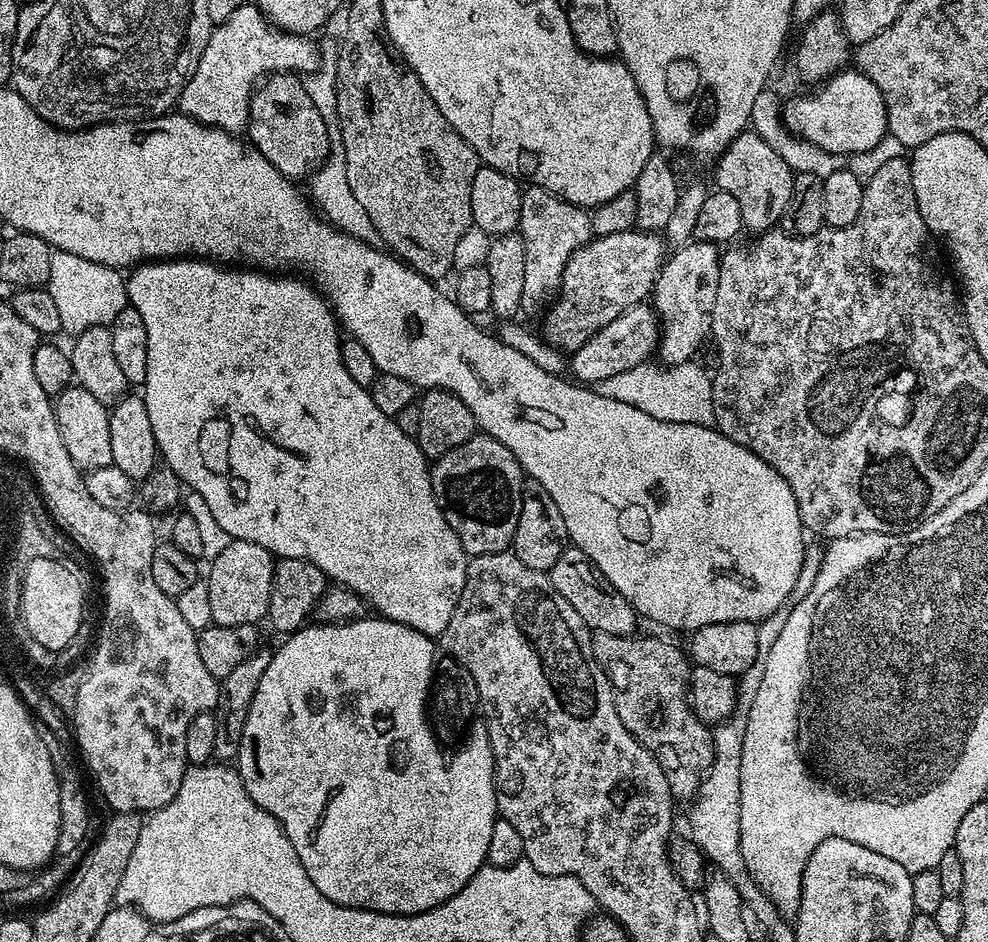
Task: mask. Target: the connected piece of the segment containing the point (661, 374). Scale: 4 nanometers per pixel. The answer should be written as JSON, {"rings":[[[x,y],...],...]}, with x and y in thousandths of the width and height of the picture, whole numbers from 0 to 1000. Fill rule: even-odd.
{"rings":[[[653,384],[642,389],[642,393],[630,393],[630,397],[621,397],[621,401],[607,404],[605,414],[611,420],[626,423],[626,427],[638,427],[638,431],[646,431],[658,444],[670,444],[670,448],[694,448],[716,454],[724,451],[723,427],[721,426],[721,399],[705,384],[667,389],[663,391],[660,384]]]}

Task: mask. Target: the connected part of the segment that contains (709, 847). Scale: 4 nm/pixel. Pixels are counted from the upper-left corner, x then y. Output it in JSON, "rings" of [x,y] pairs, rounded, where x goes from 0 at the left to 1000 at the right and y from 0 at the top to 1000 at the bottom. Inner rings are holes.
{"rings":[[[818,607],[811,608],[805,625],[801,627],[799,635],[793,643],[773,658],[768,659],[767,667],[767,699],[764,705],[746,721],[745,755],[741,757],[734,769],[729,769],[722,776],[724,788],[724,807],[721,816],[716,821],[713,830],[709,833],[702,850],[699,852],[698,873],[703,884],[700,891],[714,906],[714,910],[733,930],[739,932],[739,936],[752,958],[752,968],[762,980],[779,983],[789,977],[788,968],[780,954],[771,947],[769,939],[759,930],[751,911],[750,894],[750,811],[751,793],[755,781],[755,766],[758,764],[758,754],[763,747],[764,738],[771,728],[771,715],[774,714],[773,702],[778,696],[784,678],[791,673],[796,665],[796,656],[803,650],[803,642],[812,638],[820,631],[823,622],[823,610]]]}

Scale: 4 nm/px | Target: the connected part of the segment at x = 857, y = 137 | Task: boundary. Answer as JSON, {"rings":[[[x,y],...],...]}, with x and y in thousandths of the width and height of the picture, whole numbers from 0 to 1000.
{"rings":[[[853,73],[827,93],[830,94],[793,111],[791,128],[800,141],[849,166],[876,161],[896,148],[899,140],[896,106],[889,91],[872,80],[869,73]]]}

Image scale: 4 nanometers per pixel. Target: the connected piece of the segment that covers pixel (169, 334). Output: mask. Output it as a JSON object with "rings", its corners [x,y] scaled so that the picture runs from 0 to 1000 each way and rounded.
{"rings":[[[179,274],[177,276],[147,278],[133,290],[133,292],[135,291],[134,294],[132,292],[129,294],[130,317],[133,326],[138,327],[140,333],[144,333],[144,343],[148,346],[148,367],[150,370],[148,372],[148,401],[144,409],[144,419],[148,427],[148,439],[152,439],[152,452],[156,452],[156,465],[158,466],[158,473],[165,492],[172,499],[176,499],[176,503],[182,508],[183,515],[190,517],[191,514],[194,517],[193,521],[197,525],[202,527],[204,533],[209,533],[209,537],[213,537],[213,546],[217,546],[217,551],[220,552],[221,558],[225,558],[225,563],[229,563],[229,567],[235,573],[252,573],[261,580],[265,580],[270,586],[276,587],[280,591],[307,594],[317,599],[323,607],[328,608],[333,617],[339,618],[341,621],[348,621],[353,626],[360,628],[364,634],[367,634],[374,642],[376,649],[378,645],[381,649],[378,651],[384,652],[388,657],[398,658],[407,665],[415,665],[427,673],[443,677],[451,669],[451,665],[455,665],[455,655],[460,652],[460,643],[464,643],[464,635],[468,635],[468,622],[472,622],[472,609],[474,608],[476,591],[470,585],[468,575],[464,575],[464,567],[460,567],[455,554],[451,554],[449,542],[443,537],[441,527],[437,522],[437,503],[434,485],[429,483],[428,478],[423,475],[418,464],[411,462],[401,451],[398,443],[387,439],[387,435],[383,435],[383,431],[379,431],[376,415],[369,409],[358,406],[358,401],[354,401],[354,397],[350,397],[350,389],[346,389],[346,380],[344,379],[346,352],[342,347],[342,341],[336,328],[333,327],[332,320],[311,296],[278,297],[275,294],[278,292],[268,291],[263,287],[239,288],[243,287],[228,287],[222,279],[212,278],[205,274]]]}

